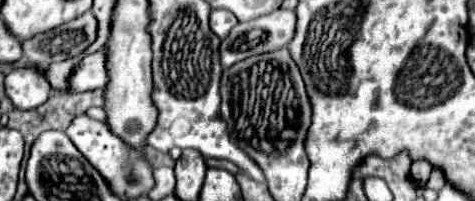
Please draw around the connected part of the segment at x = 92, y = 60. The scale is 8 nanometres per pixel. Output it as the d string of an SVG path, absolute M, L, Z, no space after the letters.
M104 48L100 52L84 56L68 78L68 88L60 90L64 94L78 94L96 88L104 88L106 84L106 68L104 68Z

